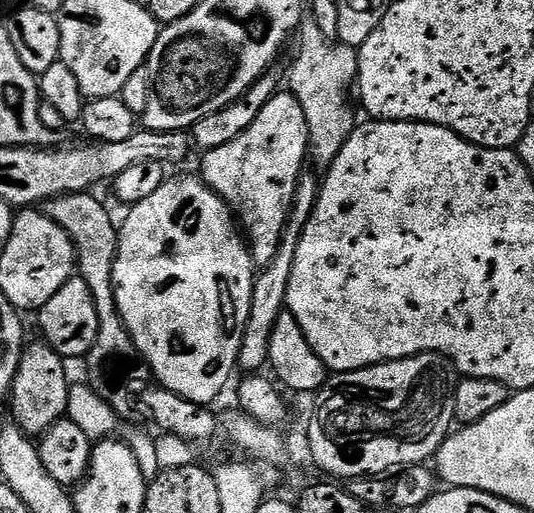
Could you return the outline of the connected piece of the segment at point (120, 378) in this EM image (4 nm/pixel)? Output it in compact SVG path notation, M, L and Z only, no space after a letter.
M73 191L71 195L59 195L49 199L43 204L43 214L54 221L72 239L72 245L76 249L76 267L79 278L90 285L90 293L94 293L94 305L98 305L98 341L94 341L94 349L86 356L88 363L88 383L92 386L91 394L100 398L106 405L113 408L120 417L125 417L138 407L138 397L150 387L154 376L148 364L141 359L122 317L118 313L116 304L116 286L114 285L114 261L116 260L116 241L118 238L118 227L112 224L112 215L95 199L95 194L82 191Z

